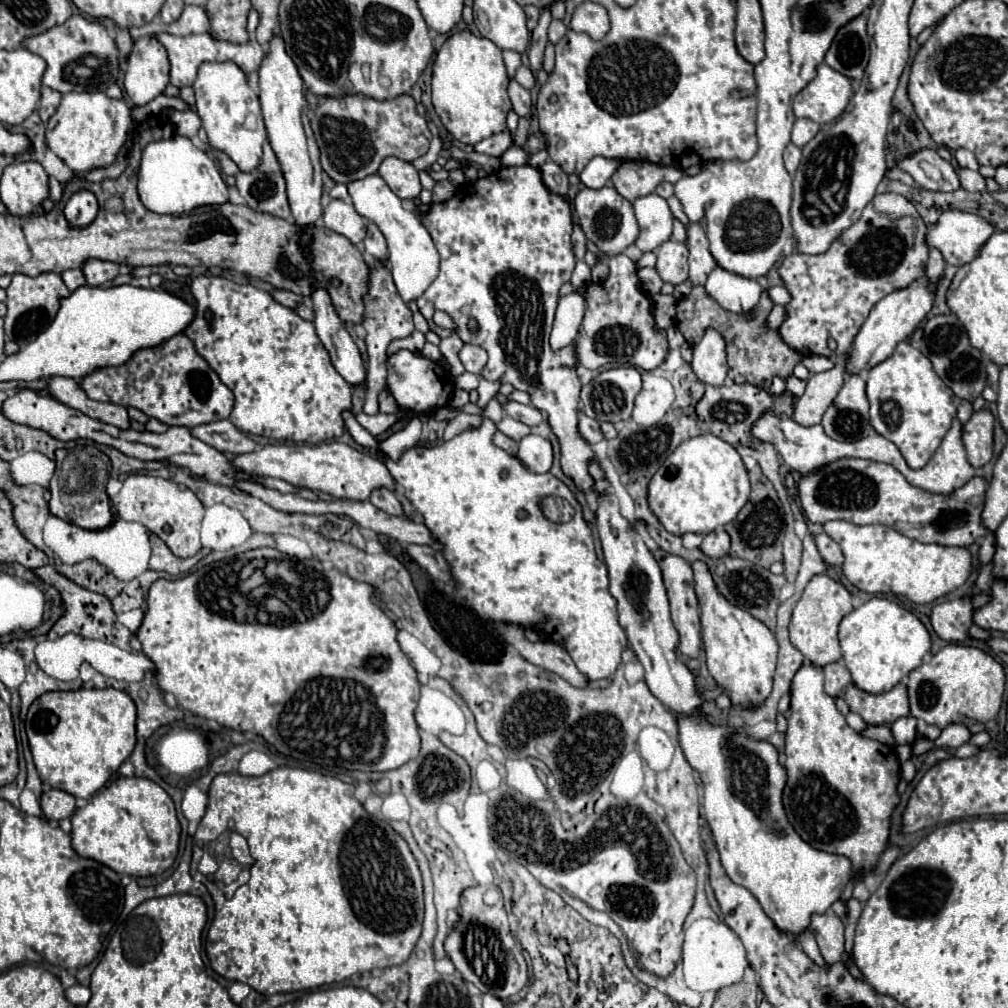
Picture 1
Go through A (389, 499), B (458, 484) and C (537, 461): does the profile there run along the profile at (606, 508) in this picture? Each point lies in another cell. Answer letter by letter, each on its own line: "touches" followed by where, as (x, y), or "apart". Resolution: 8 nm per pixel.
A: apart
B: touches (616, 603)
C: apart

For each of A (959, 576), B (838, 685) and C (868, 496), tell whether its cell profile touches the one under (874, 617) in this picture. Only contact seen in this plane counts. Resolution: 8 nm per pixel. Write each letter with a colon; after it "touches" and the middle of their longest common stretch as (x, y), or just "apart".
A: touches (879, 594)
B: touches (848, 670)
C: apart

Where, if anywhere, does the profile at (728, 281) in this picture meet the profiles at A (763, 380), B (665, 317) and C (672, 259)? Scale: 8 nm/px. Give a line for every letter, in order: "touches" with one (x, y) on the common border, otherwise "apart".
A: touches (720, 304)
B: apart
C: apart

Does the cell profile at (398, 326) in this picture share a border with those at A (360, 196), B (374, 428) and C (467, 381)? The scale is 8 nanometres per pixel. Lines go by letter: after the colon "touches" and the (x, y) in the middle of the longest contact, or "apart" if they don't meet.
A: touches (394, 281)
B: touches (369, 414)
C: apart

